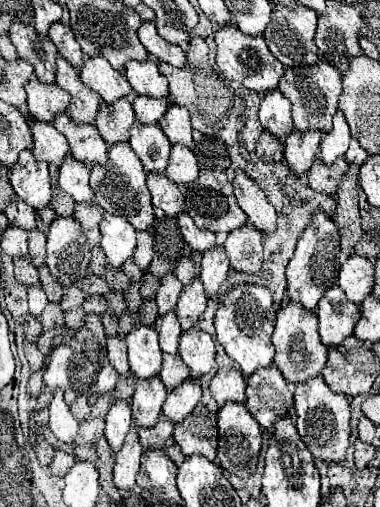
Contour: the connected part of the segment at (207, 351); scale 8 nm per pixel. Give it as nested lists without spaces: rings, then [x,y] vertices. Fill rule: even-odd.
[[[191,328],[191,332],[181,332],[179,354],[195,380],[199,380],[205,372],[215,366],[213,338],[199,328]]]

